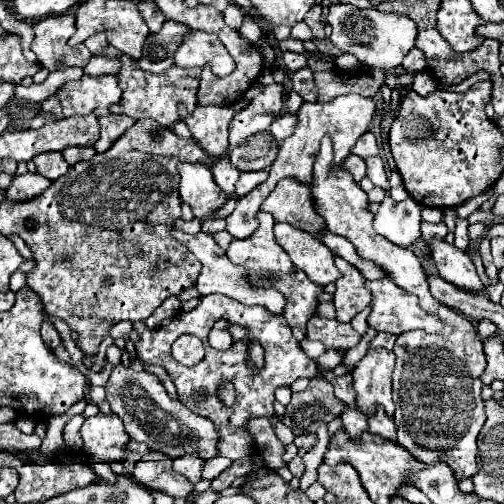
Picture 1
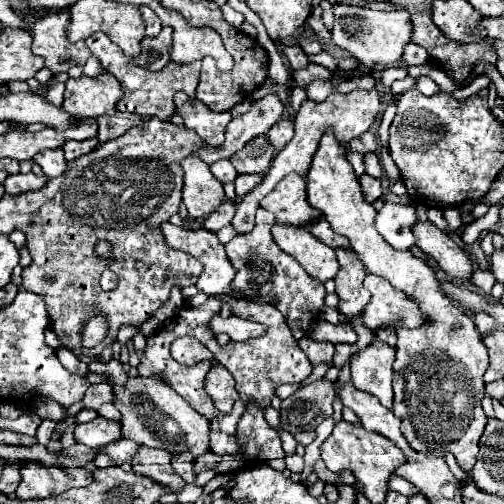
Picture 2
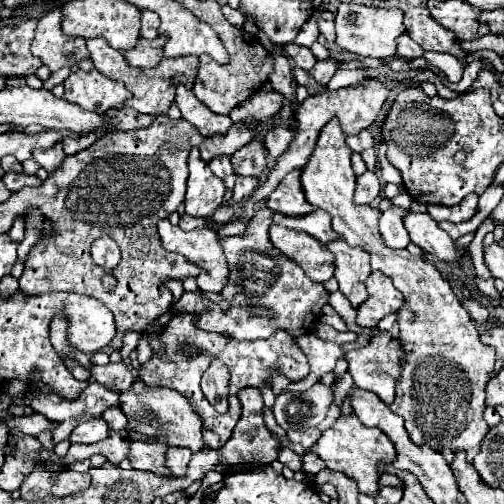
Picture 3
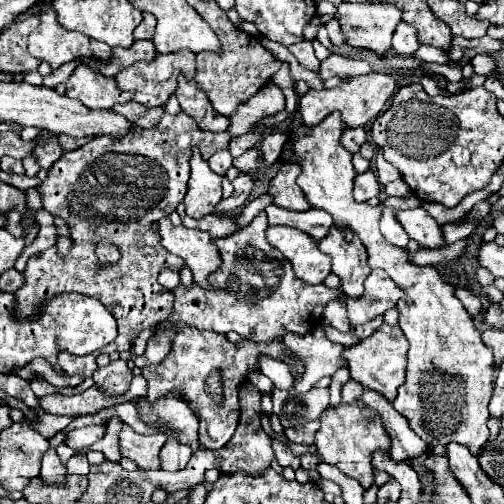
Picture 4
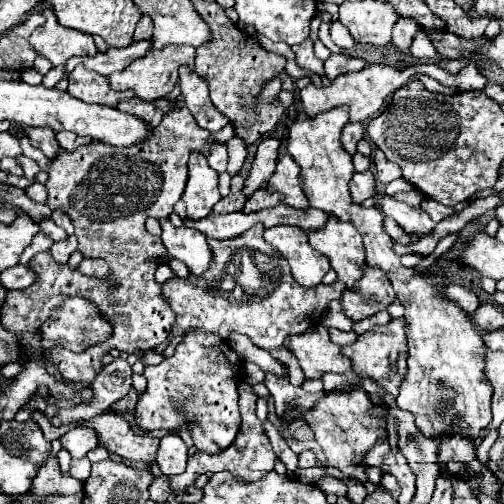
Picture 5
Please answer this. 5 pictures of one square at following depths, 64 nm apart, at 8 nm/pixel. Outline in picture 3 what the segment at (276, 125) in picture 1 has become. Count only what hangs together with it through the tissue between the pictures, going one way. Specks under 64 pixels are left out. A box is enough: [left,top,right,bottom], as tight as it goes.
[264,126,294,160]

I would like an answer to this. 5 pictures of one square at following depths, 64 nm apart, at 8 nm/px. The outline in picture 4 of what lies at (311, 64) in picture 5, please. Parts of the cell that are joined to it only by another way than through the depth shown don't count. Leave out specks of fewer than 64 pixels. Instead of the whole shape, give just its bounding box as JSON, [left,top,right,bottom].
[288,40,320,70]

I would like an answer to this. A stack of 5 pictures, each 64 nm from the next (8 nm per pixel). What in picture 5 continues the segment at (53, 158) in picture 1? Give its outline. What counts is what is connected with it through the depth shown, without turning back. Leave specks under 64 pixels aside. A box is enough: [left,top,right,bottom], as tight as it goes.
[24,128,60,158]

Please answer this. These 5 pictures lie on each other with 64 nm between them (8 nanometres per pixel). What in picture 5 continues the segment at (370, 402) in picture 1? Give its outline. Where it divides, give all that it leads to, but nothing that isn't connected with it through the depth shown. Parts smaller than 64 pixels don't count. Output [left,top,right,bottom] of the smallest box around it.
[342,318,408,396]

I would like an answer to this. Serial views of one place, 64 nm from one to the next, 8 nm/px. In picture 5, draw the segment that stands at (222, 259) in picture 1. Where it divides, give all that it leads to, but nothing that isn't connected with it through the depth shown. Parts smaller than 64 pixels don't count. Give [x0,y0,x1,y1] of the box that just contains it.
[160,218,210,276]

